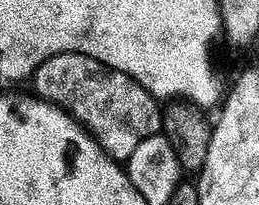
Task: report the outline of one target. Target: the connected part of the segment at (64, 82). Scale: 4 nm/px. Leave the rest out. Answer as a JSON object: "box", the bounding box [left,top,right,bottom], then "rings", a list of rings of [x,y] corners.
{"box":[33,53,163,163],"rings":[[[66,53],[41,63],[33,78],[34,85],[34,96],[70,113],[120,163],[126,163],[145,139],[163,132],[163,109],[155,96],[129,75],[89,59],[89,55]]]}

